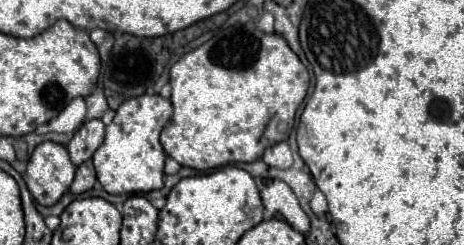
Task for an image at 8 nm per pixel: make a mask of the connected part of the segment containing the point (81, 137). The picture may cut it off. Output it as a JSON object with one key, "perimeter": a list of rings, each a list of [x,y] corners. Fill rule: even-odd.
{"perimeter":[[[101,119],[85,121],[83,127],[73,135],[73,139],[67,145],[67,151],[71,155],[73,165],[81,165],[87,159],[93,157],[97,147],[103,143],[105,137],[105,125]]]}

